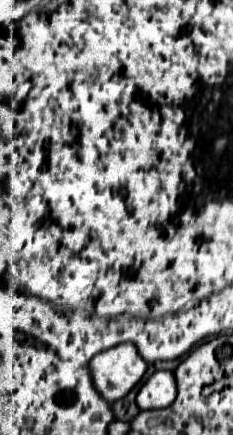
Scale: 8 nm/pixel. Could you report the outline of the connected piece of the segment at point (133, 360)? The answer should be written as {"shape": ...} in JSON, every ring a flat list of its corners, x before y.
{"shape":[[132,343,116,345,114,349,102,351,90,361,90,375,96,391,108,403,122,399,146,373,144,359,136,353]]}

